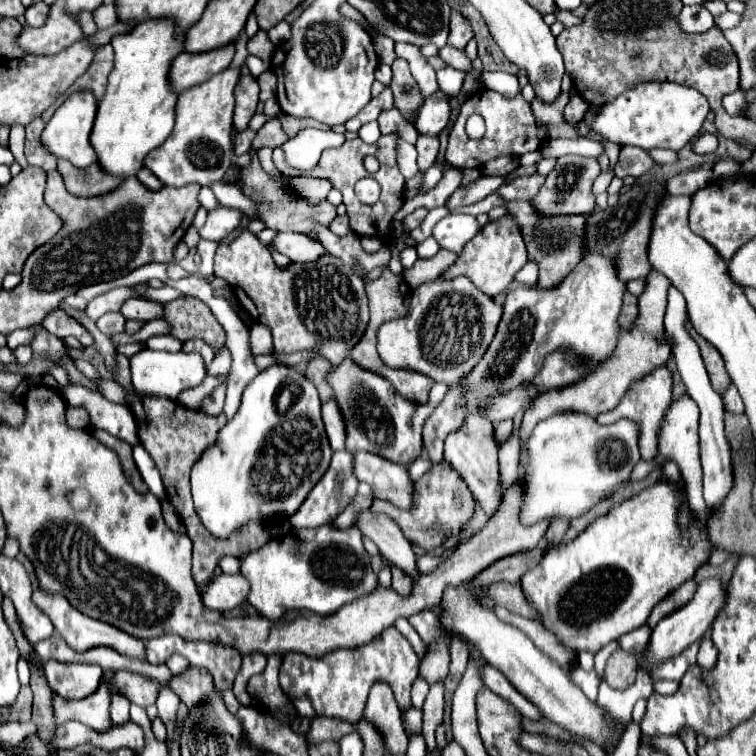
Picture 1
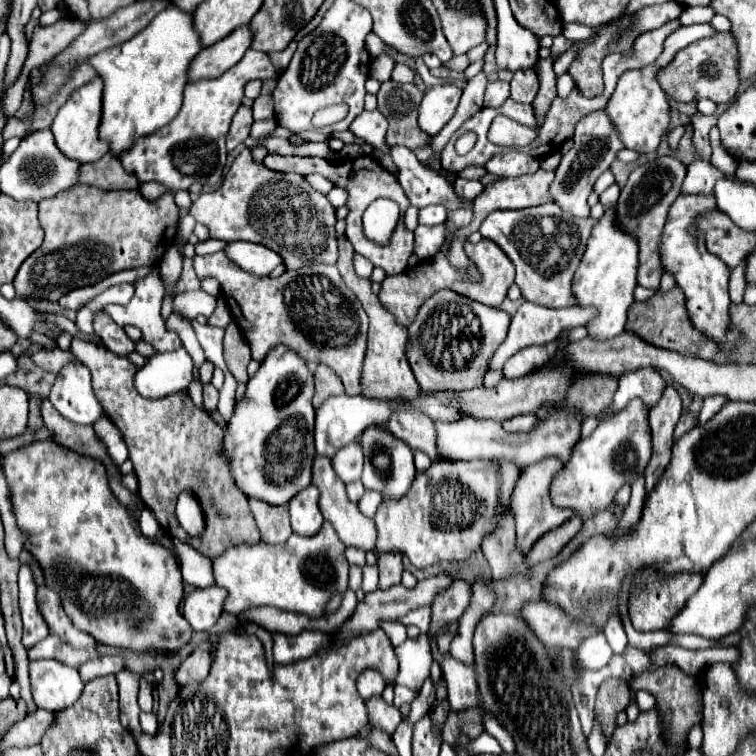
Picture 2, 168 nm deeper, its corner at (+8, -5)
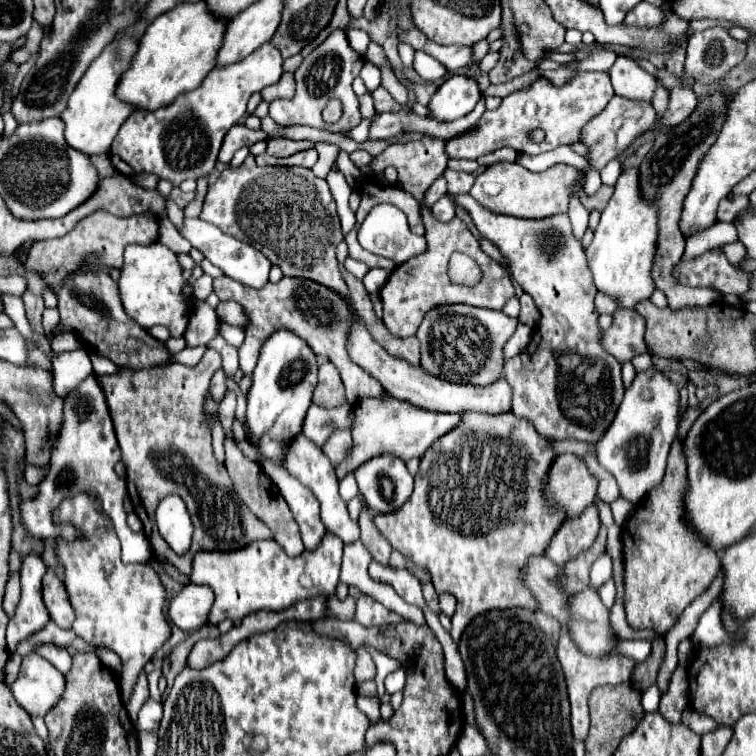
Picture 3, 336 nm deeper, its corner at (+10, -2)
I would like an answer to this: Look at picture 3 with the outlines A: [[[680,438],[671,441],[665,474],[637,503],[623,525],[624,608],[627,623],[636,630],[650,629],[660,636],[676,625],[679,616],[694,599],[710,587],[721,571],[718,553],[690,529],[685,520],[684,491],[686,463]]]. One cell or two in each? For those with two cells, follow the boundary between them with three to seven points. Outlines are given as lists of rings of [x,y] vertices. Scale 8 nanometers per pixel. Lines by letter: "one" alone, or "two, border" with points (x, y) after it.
A: one

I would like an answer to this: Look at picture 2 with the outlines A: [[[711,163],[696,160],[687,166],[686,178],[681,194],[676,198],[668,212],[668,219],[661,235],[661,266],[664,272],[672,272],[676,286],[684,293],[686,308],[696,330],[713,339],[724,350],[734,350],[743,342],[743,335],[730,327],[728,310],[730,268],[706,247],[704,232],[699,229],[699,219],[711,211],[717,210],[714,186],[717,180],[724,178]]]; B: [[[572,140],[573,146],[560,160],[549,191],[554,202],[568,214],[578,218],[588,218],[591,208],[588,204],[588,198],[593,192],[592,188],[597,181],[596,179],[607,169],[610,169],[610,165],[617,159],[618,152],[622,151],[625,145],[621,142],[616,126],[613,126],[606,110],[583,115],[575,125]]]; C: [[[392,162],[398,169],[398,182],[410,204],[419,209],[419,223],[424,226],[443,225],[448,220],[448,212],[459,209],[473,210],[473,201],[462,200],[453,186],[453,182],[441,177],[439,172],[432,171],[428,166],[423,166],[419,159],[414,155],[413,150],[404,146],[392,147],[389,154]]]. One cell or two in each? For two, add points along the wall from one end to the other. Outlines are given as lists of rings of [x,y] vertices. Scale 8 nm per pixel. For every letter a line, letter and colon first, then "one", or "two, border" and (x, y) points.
A: two, border (713, 192), (697, 192), (681, 194)
B: one
C: two, border (419, 209), (427, 204), (439, 203), (448, 211)

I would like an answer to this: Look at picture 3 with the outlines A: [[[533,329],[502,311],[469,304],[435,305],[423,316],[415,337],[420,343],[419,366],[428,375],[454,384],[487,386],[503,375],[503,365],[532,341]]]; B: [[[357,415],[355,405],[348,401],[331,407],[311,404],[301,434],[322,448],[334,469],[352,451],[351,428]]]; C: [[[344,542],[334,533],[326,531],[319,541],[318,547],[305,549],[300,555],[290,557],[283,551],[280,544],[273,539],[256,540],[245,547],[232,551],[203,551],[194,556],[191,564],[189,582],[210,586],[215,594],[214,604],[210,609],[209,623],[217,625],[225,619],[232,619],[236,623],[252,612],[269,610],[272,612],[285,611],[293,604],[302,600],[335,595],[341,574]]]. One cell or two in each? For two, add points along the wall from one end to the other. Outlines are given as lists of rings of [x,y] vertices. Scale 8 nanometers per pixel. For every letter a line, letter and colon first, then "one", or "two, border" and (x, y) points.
A: two, border (518, 323), (503, 346), (501, 353), (503, 363)
B: two, border (350, 431), (347, 428), (335, 430), (323, 443), (322, 448)
C: one

